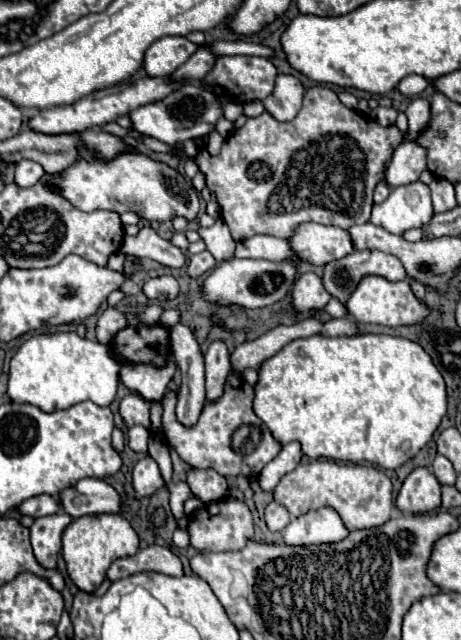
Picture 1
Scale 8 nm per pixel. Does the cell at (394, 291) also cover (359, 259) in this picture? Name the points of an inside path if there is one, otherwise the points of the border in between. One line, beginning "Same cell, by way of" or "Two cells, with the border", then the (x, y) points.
Two cells, with the border (345, 303), (364, 276), (383, 276), (386, 280), (391, 281), (408, 280)

